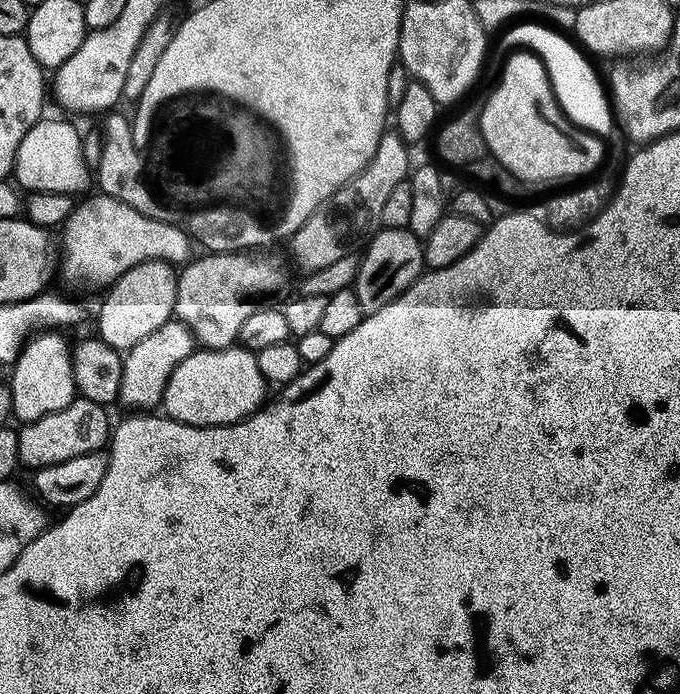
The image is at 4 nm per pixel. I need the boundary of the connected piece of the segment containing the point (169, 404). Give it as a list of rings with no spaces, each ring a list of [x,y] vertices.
[[[239,346],[197,350],[178,362],[170,374],[162,408],[172,420],[199,428],[216,428],[219,424],[237,424],[253,412],[259,412],[268,391],[270,388],[262,378],[262,370],[258,370],[255,352]]]

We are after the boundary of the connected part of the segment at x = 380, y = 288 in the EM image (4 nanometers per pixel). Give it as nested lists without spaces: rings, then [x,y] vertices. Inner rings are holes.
[[[381,227],[367,241],[363,252],[359,257],[354,291],[358,302],[362,302],[365,314],[382,310],[382,306],[394,302],[394,298],[401,296],[415,280],[420,279],[426,268],[421,237],[416,236],[409,227]]]

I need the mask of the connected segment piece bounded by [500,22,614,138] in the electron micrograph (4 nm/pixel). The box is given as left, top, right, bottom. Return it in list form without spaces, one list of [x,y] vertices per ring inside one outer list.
[[[516,22],[505,27],[502,35],[504,37],[501,38],[500,44],[508,48],[507,50],[524,49],[540,57],[544,69],[548,71],[548,80],[552,83],[556,101],[572,123],[588,132],[596,133],[601,138],[607,137],[612,124],[614,128],[614,109],[609,93],[601,77],[600,80],[596,77],[591,62],[587,60],[589,57],[571,39],[568,41],[563,31],[549,28],[547,24],[539,22]]]

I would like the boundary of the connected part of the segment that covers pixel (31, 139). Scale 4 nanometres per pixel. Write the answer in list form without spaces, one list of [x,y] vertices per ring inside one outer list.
[[[41,118],[22,138],[16,151],[14,180],[21,189],[33,192],[67,192],[77,194],[90,184],[90,164],[84,161],[84,144],[80,132],[64,120]]]

